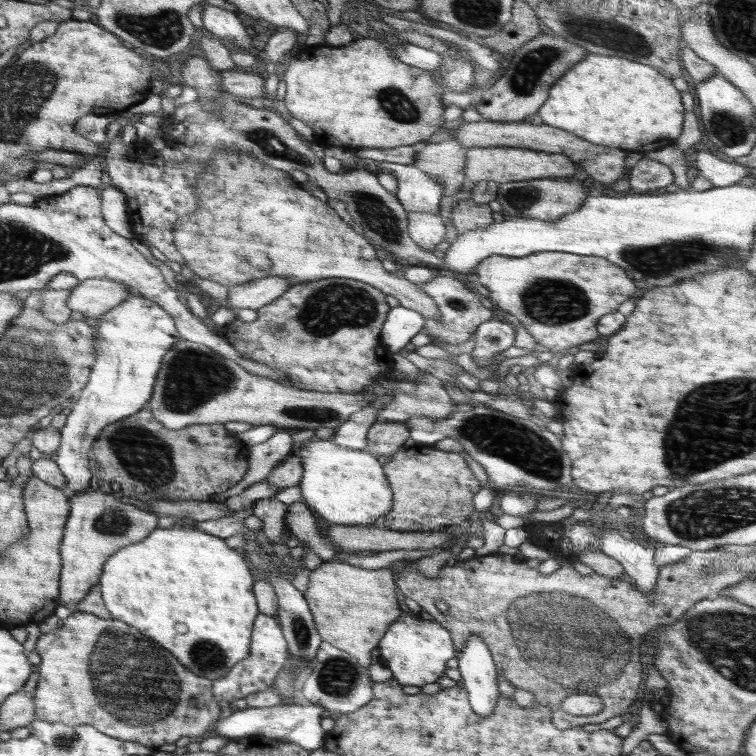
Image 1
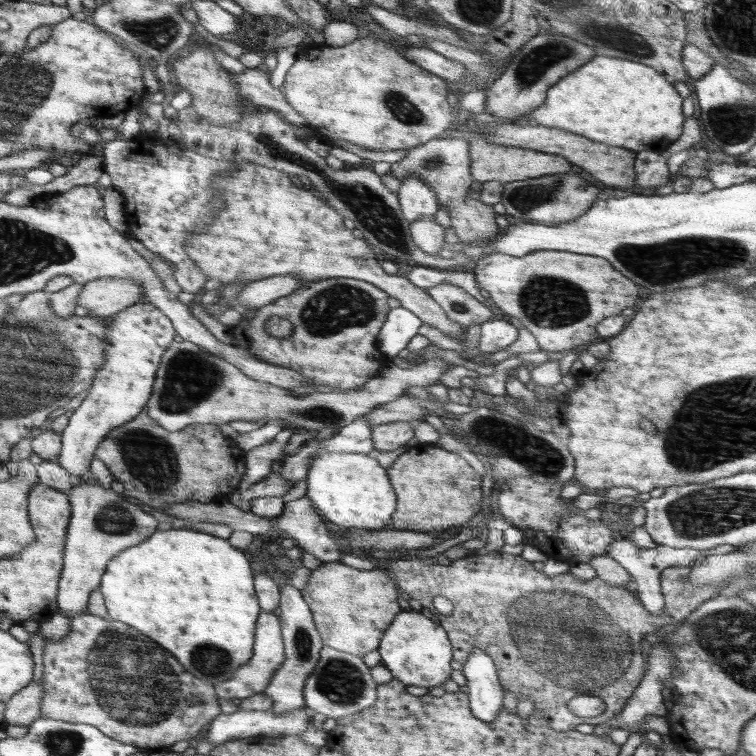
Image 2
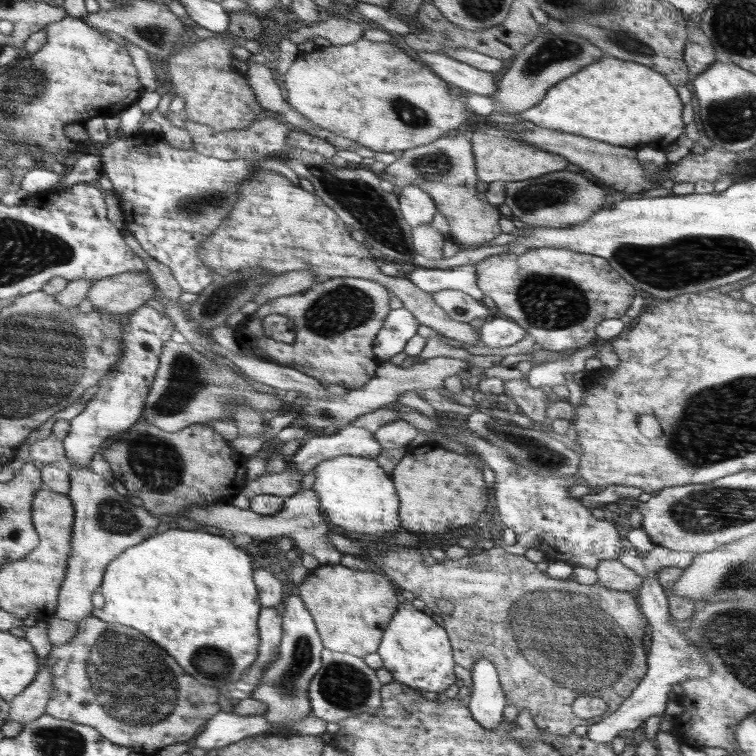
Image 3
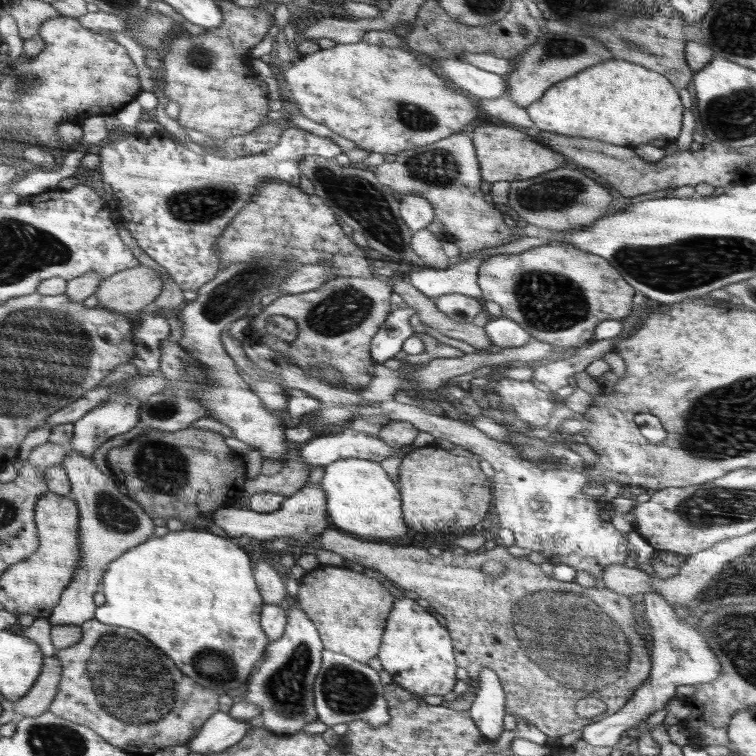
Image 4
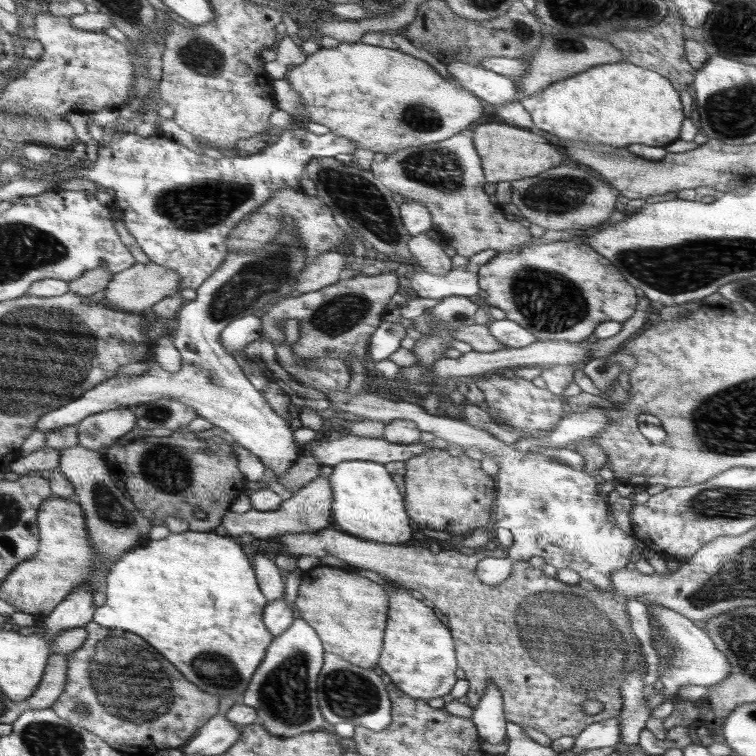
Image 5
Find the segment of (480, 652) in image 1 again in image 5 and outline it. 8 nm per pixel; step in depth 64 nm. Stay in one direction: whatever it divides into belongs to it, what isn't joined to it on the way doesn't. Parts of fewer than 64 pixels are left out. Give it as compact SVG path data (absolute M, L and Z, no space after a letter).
M489 682L480 702L473 709L471 720L476 725L477 733L483 741L490 744L504 742L507 736L507 720L503 707L501 692L493 682Z

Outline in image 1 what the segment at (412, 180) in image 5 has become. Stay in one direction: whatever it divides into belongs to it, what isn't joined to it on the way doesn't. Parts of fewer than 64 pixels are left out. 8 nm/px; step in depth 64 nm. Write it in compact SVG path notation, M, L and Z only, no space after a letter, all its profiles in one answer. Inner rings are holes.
M444 140L436 144L424 143L420 152L416 154L413 165L441 182L443 196L458 194L467 180L463 173L465 157L456 140ZM464 199L451 205L449 210L455 215L451 222L459 234L477 228L485 228L494 221L492 218L493 211L488 205L476 204L470 199Z

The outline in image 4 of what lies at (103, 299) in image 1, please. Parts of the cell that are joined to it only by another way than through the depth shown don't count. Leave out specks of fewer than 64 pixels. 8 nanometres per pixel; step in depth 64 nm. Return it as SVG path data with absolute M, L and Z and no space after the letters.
M138 265L103 279L94 295L99 300L98 306L133 316L139 314L144 306L148 306L160 296L163 285L163 278L157 270L151 269L149 266Z

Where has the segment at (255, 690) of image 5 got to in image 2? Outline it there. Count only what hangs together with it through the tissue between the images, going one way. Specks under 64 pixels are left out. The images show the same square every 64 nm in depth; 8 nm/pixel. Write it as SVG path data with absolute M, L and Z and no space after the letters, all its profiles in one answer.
M282 584L279 587L281 594L278 606L280 613L279 620L281 624L281 634L284 643L285 659L283 664L272 674L271 681L263 690L263 694L269 696L274 704L271 710L275 714L281 712L290 712L305 707L305 698L303 688L309 674L316 668L319 659L319 652L322 650L323 642L320 634L317 632L312 611L308 603L303 599L301 592L292 585Z

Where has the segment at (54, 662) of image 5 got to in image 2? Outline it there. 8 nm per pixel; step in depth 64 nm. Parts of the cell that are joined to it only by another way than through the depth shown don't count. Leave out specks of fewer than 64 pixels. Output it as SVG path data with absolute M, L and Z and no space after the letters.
M40 680L19 690L8 702L5 702L4 724L1 728L8 725L32 724L40 717L42 697L43 684Z

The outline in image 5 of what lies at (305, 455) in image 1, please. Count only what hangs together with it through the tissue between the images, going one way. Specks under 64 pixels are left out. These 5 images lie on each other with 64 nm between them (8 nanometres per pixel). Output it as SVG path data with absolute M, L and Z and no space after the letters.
M346 460L332 466L332 518L346 533L378 544L402 544L413 538L404 510L404 498L383 464L368 460Z

